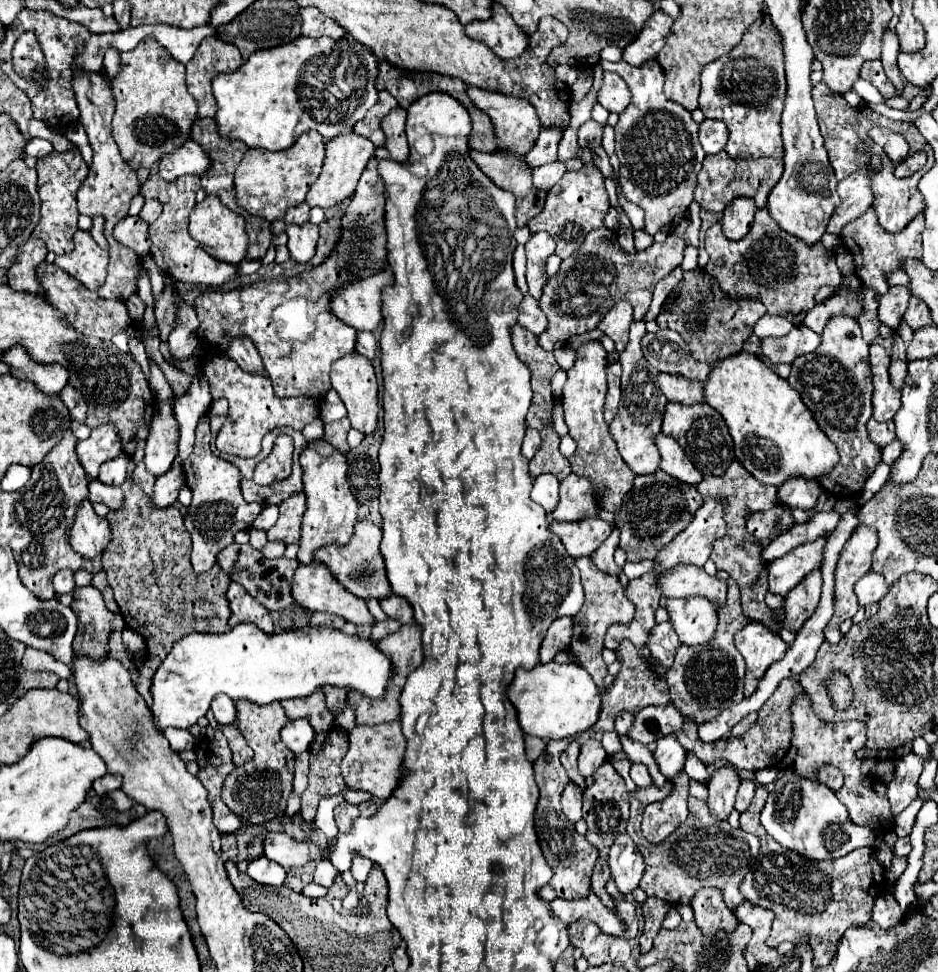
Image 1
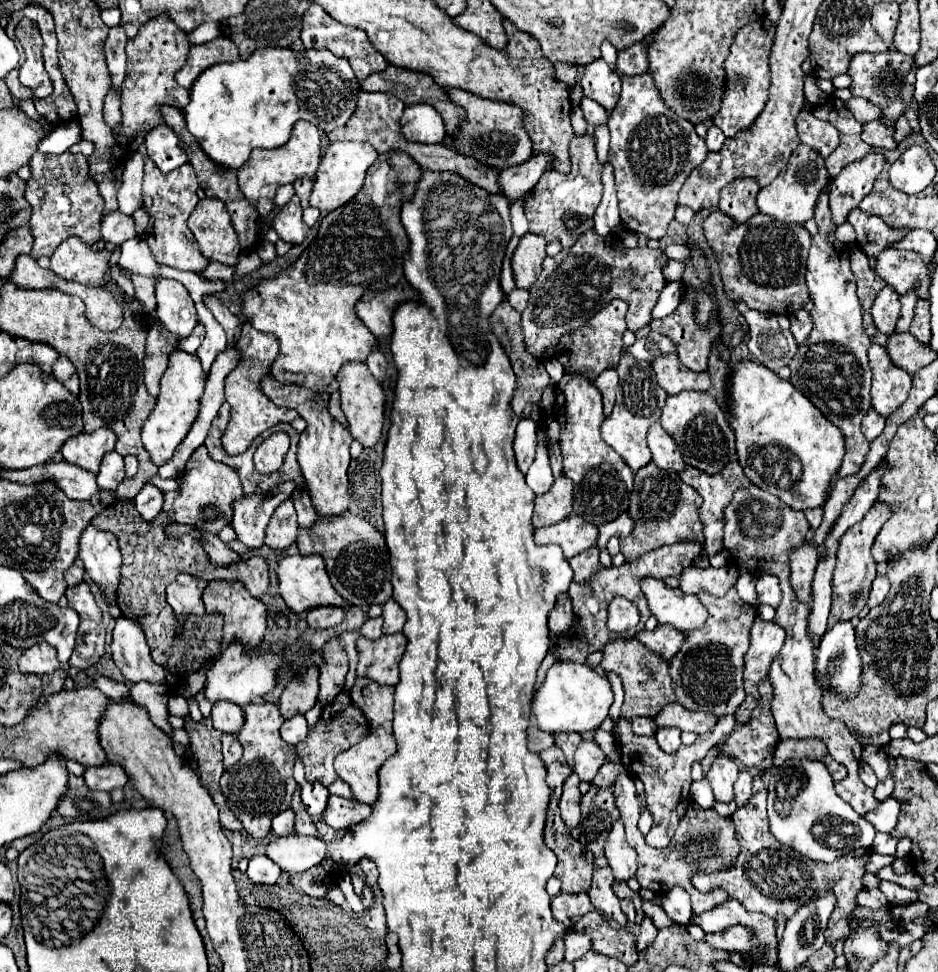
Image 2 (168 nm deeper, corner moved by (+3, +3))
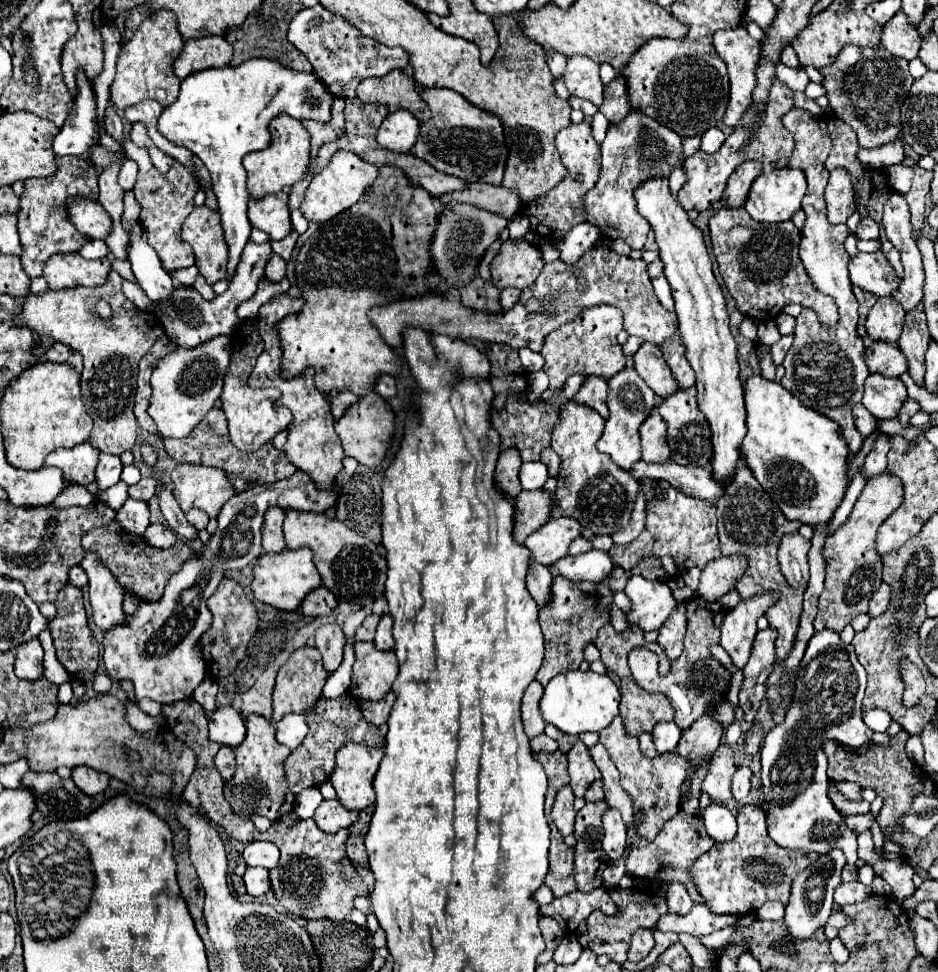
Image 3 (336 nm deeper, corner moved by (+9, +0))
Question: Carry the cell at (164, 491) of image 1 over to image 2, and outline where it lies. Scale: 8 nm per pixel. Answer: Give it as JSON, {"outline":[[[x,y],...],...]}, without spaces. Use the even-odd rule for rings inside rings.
{"outline":[[[145,484],[141,492],[135,496],[135,508],[139,508],[143,520],[153,520],[161,512],[163,502],[165,502],[165,494],[155,484]]]}

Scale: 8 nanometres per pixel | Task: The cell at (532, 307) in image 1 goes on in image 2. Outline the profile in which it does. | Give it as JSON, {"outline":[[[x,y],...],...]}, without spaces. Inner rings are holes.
{"outline":[[[515,288],[509,296],[507,296],[509,304],[517,310],[517,312],[523,312],[523,308],[527,308],[527,300],[529,300],[529,292],[527,290],[519,290]]]}

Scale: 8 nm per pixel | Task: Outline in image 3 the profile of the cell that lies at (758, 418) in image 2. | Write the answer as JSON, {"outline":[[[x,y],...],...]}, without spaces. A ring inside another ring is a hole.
{"outline":[[[753,375],[745,383],[745,407],[749,431],[741,445],[741,457],[751,467],[755,479],[771,495],[771,499],[779,505],[789,521],[801,521],[811,527],[829,523],[849,487],[849,447],[841,435],[841,427],[837,427],[837,423],[825,419],[817,411],[805,407],[781,383],[767,381],[761,375]]]}

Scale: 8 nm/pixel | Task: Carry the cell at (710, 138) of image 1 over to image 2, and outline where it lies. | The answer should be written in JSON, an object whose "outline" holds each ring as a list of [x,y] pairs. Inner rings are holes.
{"outline":[[[711,126],[711,128],[707,130],[705,144],[707,144],[707,148],[709,148],[711,152],[717,152],[717,150],[723,146],[723,140],[725,140],[725,136],[723,136],[723,132],[721,132],[717,126]]]}

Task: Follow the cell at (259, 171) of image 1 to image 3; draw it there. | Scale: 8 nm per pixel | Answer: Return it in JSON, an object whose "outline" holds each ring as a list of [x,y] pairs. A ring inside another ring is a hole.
{"outline":[[[277,115],[277,119],[269,123],[269,127],[273,129],[269,147],[243,157],[243,167],[247,171],[247,191],[255,199],[261,199],[269,193],[279,193],[285,185],[297,183],[299,179],[303,179],[309,165],[309,133],[301,125],[301,121],[289,115]]]}

